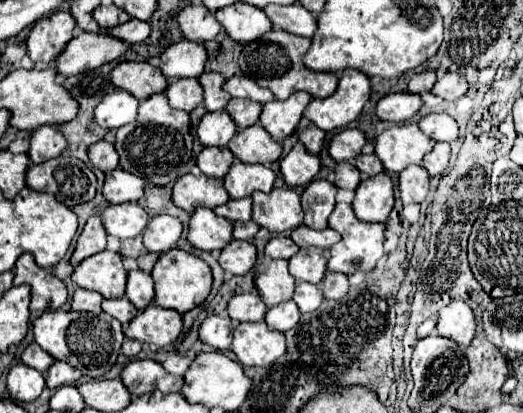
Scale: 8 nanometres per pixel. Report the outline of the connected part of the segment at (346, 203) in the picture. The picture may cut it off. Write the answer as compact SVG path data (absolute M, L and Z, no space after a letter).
M338 188L336 194L336 206L334 212L328 218L328 226L336 232L340 232L342 240L330 248L330 258L328 258L328 270L342 272L342 274L354 274L358 270L368 272L372 270L378 260L384 256L384 224L372 224L372 222L362 222L356 218L352 210L352 202L355 193L350 190Z

